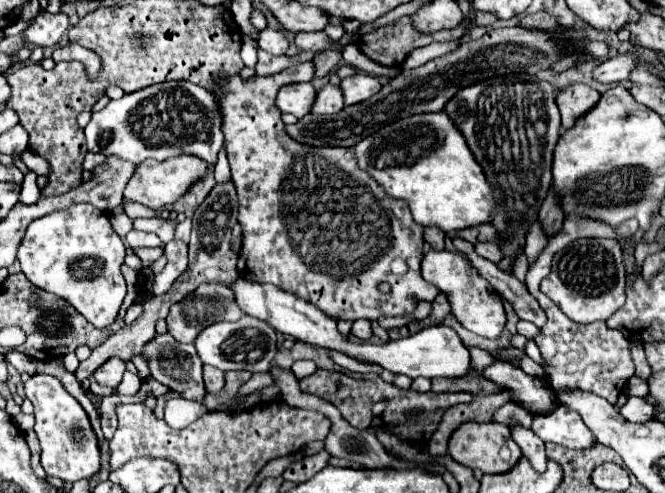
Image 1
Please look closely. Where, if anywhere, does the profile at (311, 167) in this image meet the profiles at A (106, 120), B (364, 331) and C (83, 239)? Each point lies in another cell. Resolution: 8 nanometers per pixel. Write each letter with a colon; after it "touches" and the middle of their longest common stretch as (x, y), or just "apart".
A: touches (223, 117)
B: touches (362, 318)
C: apart

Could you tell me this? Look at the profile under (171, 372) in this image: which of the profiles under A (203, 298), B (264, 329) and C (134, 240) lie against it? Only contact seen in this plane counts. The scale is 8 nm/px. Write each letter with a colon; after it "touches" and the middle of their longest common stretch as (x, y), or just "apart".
A: touches (178, 340)
B: touches (197, 355)
C: apart

